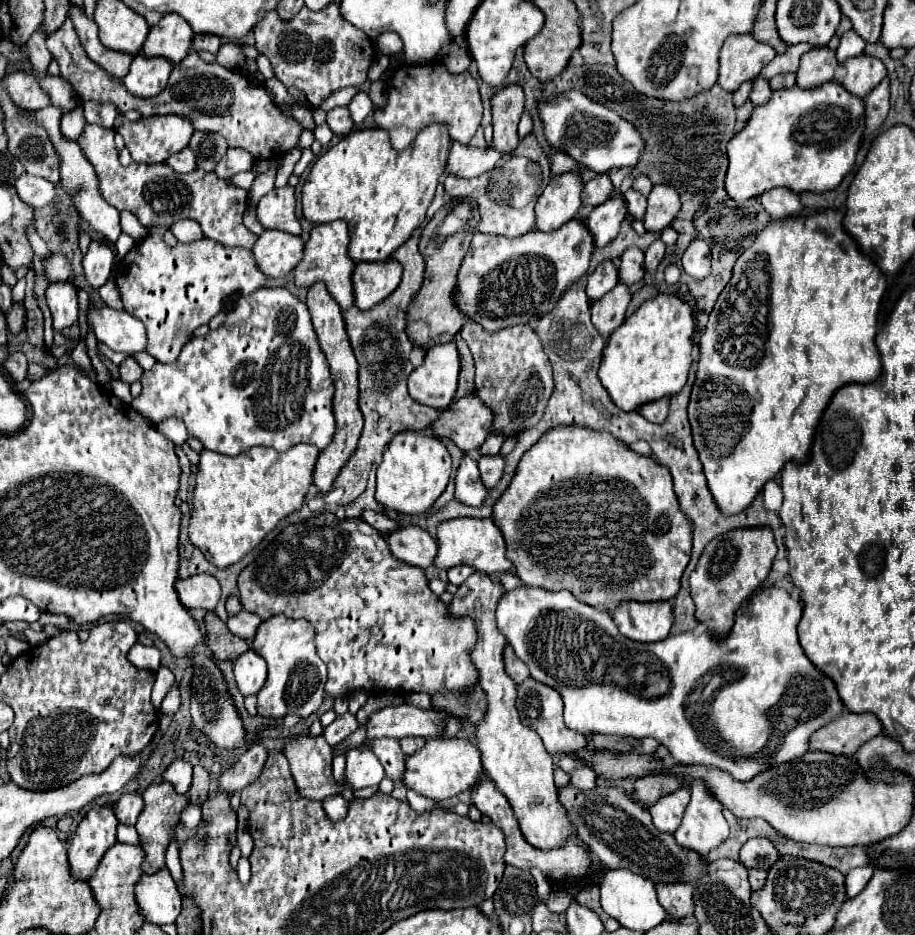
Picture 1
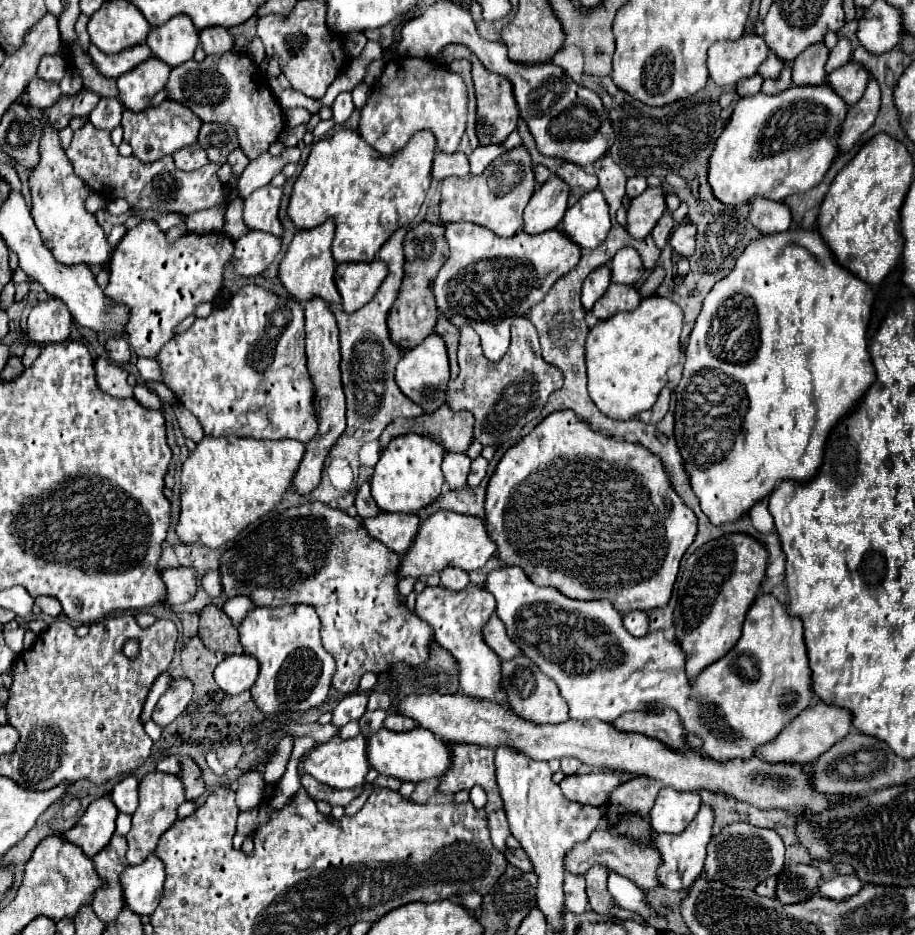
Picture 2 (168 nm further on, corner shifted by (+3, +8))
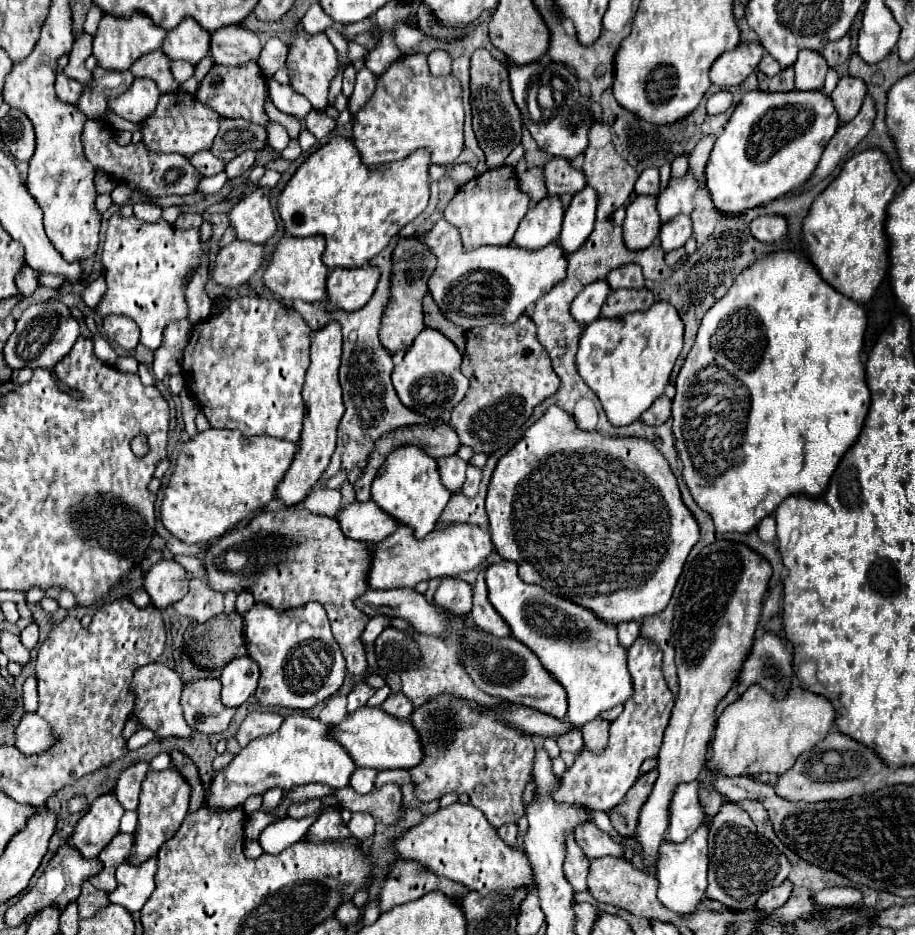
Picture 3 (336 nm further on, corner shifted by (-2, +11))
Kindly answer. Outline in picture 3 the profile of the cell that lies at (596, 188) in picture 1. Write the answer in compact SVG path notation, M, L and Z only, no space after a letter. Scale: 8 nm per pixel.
M553 158L545 164L545 184L551 196L577 194L587 186L587 176L581 168L573 168L565 158Z

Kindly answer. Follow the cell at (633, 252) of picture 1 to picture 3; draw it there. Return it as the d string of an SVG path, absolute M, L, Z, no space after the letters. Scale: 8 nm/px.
M623 264L607 274L607 282L613 290L617 288L643 288L643 272L639 264Z

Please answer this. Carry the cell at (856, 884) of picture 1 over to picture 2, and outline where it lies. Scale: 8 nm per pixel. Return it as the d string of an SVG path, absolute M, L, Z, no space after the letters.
M842 875L842 877L834 877L830 881L824 881L820 885L820 895L826 899L844 901L844 899L856 895L860 889L862 889L862 883L858 881L856 875Z

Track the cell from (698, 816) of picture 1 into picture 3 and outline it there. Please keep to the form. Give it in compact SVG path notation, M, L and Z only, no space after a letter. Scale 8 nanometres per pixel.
M701 824L685 842L675 844L663 840L659 846L657 858L657 878L659 878L659 900L675 912L689 914L697 908L697 904L705 898L707 890L707 824Z

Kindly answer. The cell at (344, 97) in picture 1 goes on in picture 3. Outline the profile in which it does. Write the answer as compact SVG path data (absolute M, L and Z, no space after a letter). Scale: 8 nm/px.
M269 94L267 95L267 102L265 103L265 111L272 121L280 123L286 128L290 139L298 139L301 129L301 120L277 110Z

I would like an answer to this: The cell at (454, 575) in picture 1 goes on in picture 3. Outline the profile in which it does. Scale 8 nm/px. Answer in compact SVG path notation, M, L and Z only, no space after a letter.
M447 576L441 580L437 592L435 592L435 602L437 606L443 606L451 610L453 614L469 616L471 614L471 596L473 596L473 586L467 584L461 578Z

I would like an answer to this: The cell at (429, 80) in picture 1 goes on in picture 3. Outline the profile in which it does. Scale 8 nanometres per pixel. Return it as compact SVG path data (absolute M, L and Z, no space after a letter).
M411 54L395 60L379 78L377 88L369 104L357 112L355 128L353 128L353 142L363 156L365 164L387 164L395 160L403 160L417 148L431 150L433 164L451 164L463 150L463 92L461 84L455 76L433 76L429 72L427 56L425 54Z

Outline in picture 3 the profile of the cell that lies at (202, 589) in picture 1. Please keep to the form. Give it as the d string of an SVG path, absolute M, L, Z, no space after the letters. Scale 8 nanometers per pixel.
M161 560L147 572L145 590L157 608L167 608L189 592L187 572L175 560Z

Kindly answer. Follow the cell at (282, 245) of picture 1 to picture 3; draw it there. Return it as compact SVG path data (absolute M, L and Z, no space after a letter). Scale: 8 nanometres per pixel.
M235 240L229 246L223 246L215 258L215 280L231 288L245 284L263 264L263 250L265 244L247 240Z

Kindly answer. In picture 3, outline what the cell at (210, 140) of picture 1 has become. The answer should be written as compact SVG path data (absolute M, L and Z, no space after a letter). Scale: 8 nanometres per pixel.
M221 120L219 134L213 140L211 152L219 156L225 164L229 164L233 158L237 158L245 150L259 152L263 150L265 142L265 130L257 124L251 124L249 120Z

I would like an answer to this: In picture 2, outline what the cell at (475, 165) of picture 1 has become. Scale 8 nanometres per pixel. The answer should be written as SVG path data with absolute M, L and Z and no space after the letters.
M436 153L434 155L434 165L432 165L432 177L442 181L446 177L464 177L470 173L470 165L468 165L468 157L464 153Z

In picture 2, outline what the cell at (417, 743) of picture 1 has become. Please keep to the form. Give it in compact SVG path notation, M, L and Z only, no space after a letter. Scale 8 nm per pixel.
M390 713L386 719L384 719L384 727L392 729L392 731L410 731L414 729L414 719L406 719L406 715L394 715Z

